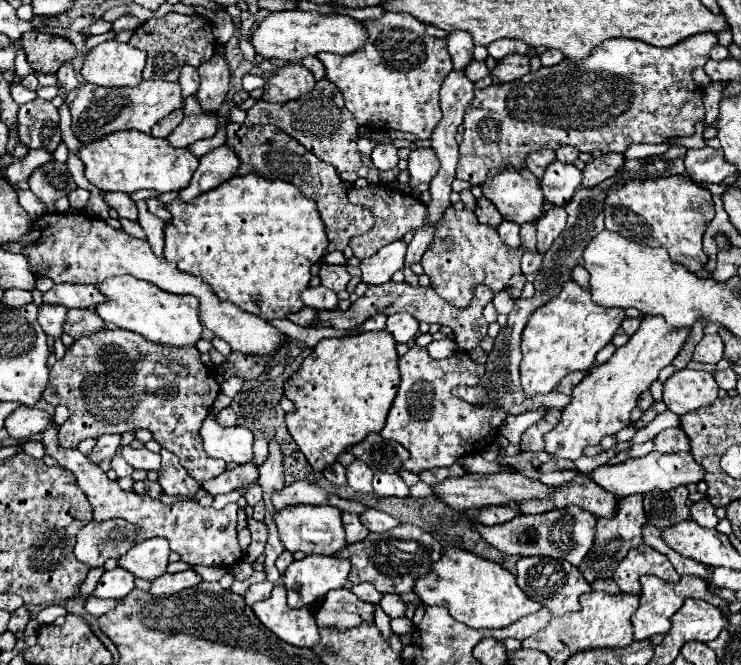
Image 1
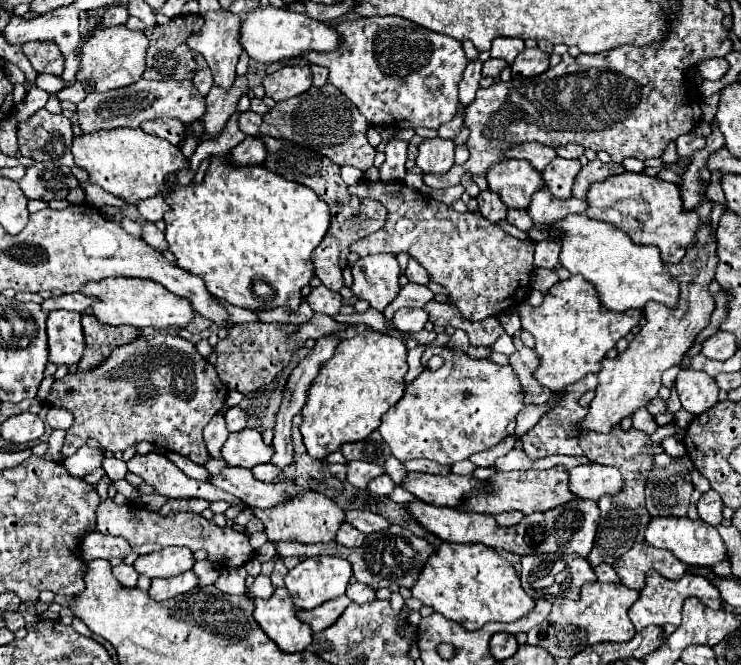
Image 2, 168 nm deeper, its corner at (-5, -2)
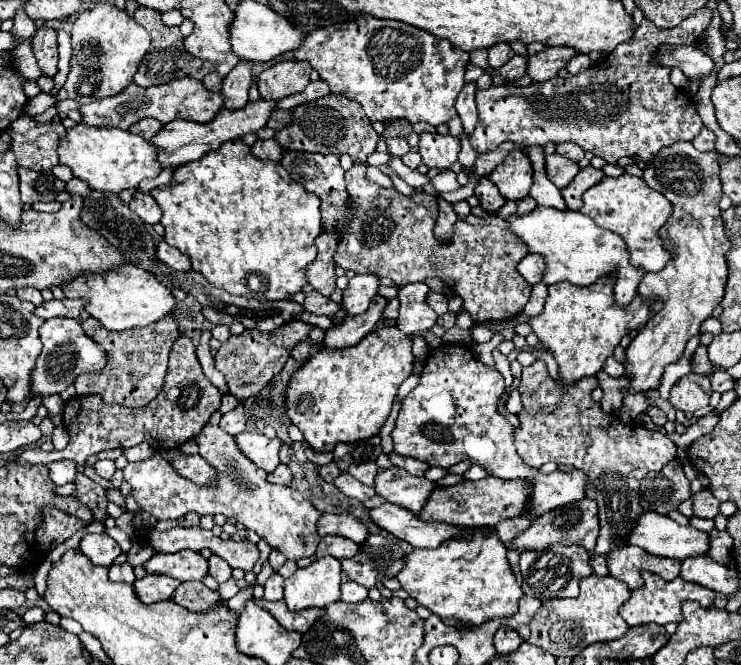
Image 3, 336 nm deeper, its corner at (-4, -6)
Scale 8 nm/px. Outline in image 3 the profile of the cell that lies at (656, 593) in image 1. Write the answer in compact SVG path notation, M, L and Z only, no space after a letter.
M645 572L643 574L643 588L639 590L633 590L631 592L631 598L621 606L619 610L619 616L629 624L629 626L639 626L639 624L649 624L649 622L655 622L655 624L669 624L669 622L681 622L681 604L685 600L695 600L699 602L703 608L705 606L713 606L713 600L715 600L715 592L703 588L703 586L695 586L693 582L687 582L683 578L675 578L671 582L659 578L657 574L653 572Z

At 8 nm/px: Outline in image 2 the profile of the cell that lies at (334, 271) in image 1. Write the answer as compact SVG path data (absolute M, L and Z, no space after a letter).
M262 136L266 148L268 148L268 158L264 162L264 166L288 180L294 180L294 182L300 182L308 188L312 188L330 208L330 228L328 228L328 234L324 236L324 240L320 242L320 246L314 250L312 258L314 258L314 270L316 270L316 276L322 280L322 284L334 292L338 292L342 286L344 286L344 280L342 280L342 268L340 268L340 262L338 262L338 256L340 256L340 250L344 246L350 246L356 240L376 232L382 224L384 224L384 218L386 218L386 210L380 202L372 200L372 198L358 198L358 196L350 196L348 190L346 190L346 184L344 180L340 178L340 166L334 164L330 158L318 154L318 152L312 152L304 146L298 146L294 142L288 142L288 140L280 140L280 138L268 138L268 136Z

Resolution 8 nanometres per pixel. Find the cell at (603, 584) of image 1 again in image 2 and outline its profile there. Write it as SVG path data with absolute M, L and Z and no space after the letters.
M606 562L598 564L598 566L594 568L594 572L596 572L596 576L598 576L600 582L618 582L618 574L616 574L614 568L612 568L610 564L606 564Z

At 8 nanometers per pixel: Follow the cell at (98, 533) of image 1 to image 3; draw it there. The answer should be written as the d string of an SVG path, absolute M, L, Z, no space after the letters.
M85 534L79 548L93 564L101 566L111 566L113 560L121 554L121 546L107 534Z

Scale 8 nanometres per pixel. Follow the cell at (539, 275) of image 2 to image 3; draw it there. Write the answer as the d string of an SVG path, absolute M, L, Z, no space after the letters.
M537 206L531 214L511 216L507 222L511 224L511 230L529 246L529 252L537 252L545 258L547 268L543 272L543 282L547 286L561 280L569 280L575 286L585 287L594 284L601 276L615 274L617 306L623 308L637 296L637 288L645 276L645 270L629 264L627 246L617 234L595 226L595 222L585 214Z

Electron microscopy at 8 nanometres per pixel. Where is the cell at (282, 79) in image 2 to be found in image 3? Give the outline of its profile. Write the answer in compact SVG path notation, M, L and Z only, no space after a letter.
M285 60L263 70L257 76L259 94L263 100L281 100L285 96L301 92L309 84L311 64Z

